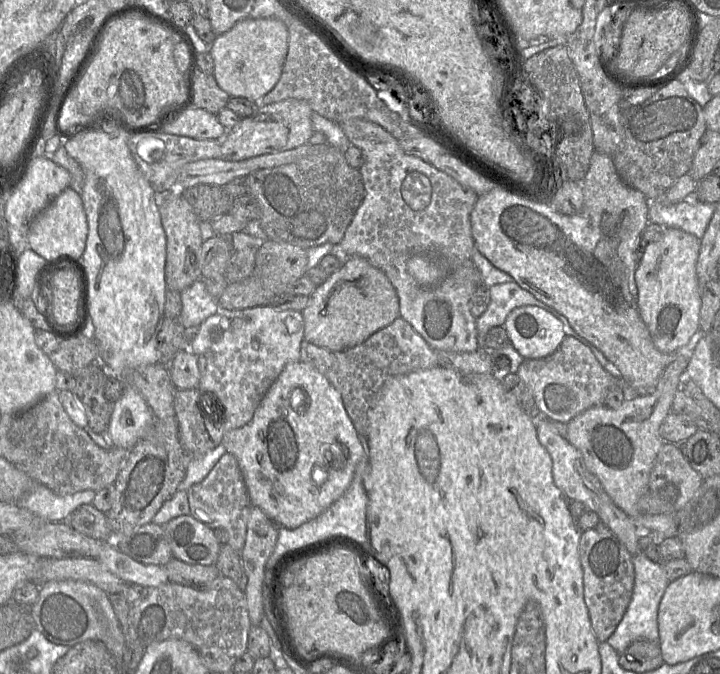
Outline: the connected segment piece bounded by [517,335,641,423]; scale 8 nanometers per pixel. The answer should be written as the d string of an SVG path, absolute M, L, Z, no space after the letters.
M568 335L550 356L541 359L525 359L519 366L517 374L531 390L540 414L551 421L568 423L585 410L603 405L610 387L625 387L629 397L641 395L635 393L622 377L614 377L608 373L589 347Z

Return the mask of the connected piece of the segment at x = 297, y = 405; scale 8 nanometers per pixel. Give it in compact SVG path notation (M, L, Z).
M302 361L289 363L285 366L255 410L252 420L241 428L226 432L221 445L226 448L227 453L232 454L237 459L251 504L259 507L279 527L288 529L295 529L318 517L338 500L351 484L356 466L364 455L364 447L361 443L360 435L345 409L340 393L323 374Z

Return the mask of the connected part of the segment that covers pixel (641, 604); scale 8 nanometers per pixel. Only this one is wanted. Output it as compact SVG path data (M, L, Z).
M643 553L634 555L632 561L635 568L632 598L621 622L607 640L618 653L621 653L632 642L640 639L659 643L658 609L665 590L670 583L663 567Z

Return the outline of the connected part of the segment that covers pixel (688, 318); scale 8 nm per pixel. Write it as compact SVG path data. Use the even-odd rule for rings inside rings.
M678 228L667 229L664 236L649 243L635 270L638 290L638 310L646 324L656 348L665 354L673 355L686 346L700 329L701 292L696 273L701 239Z

